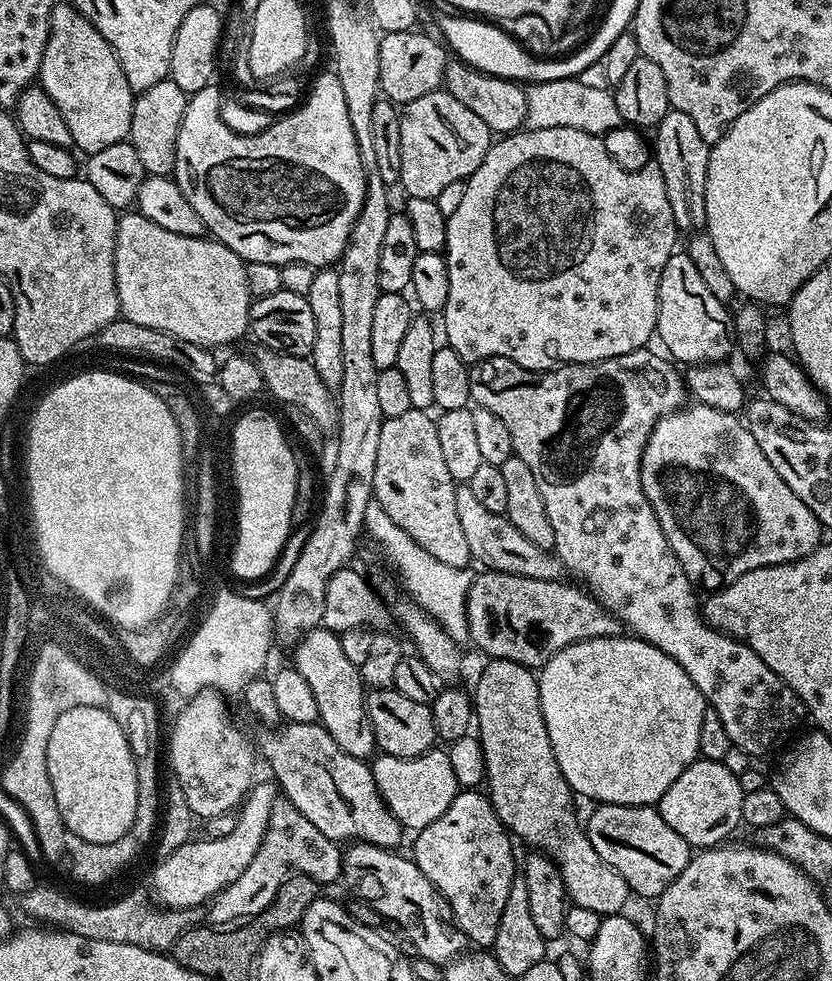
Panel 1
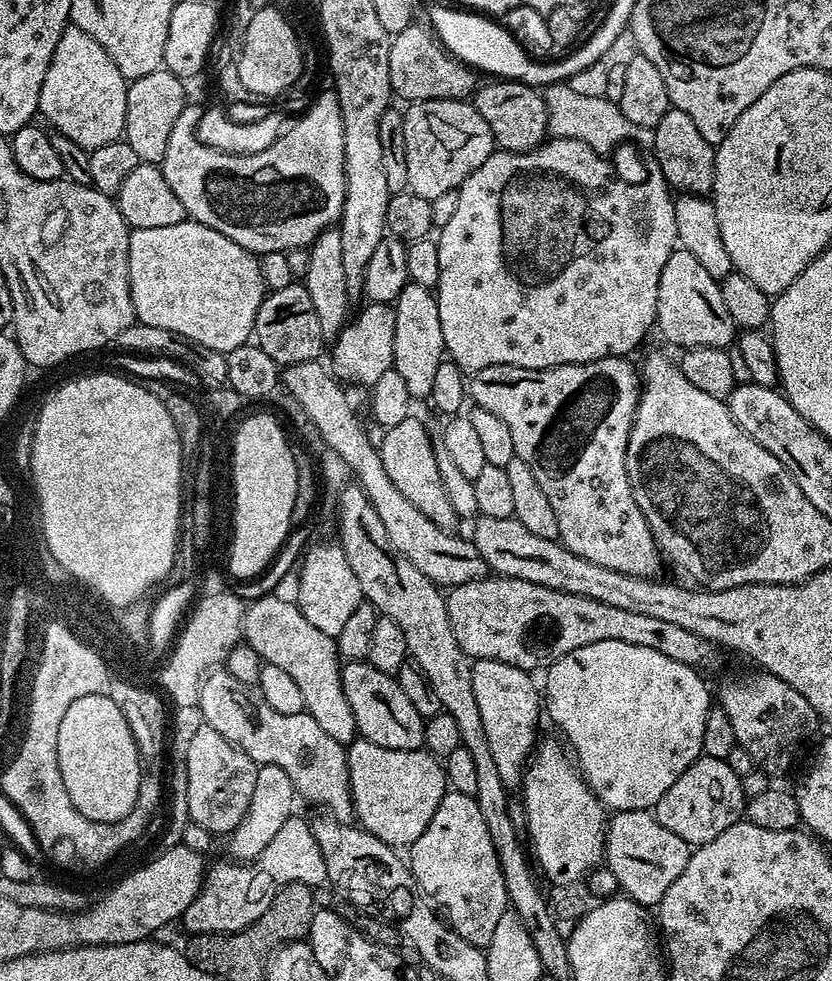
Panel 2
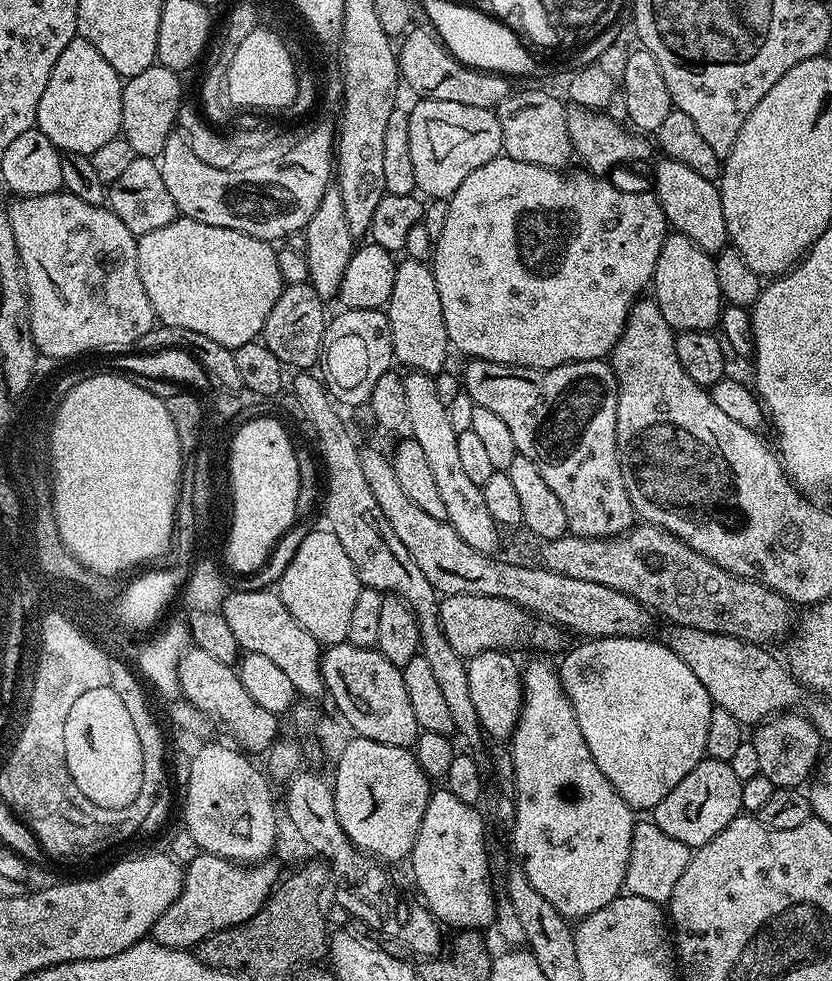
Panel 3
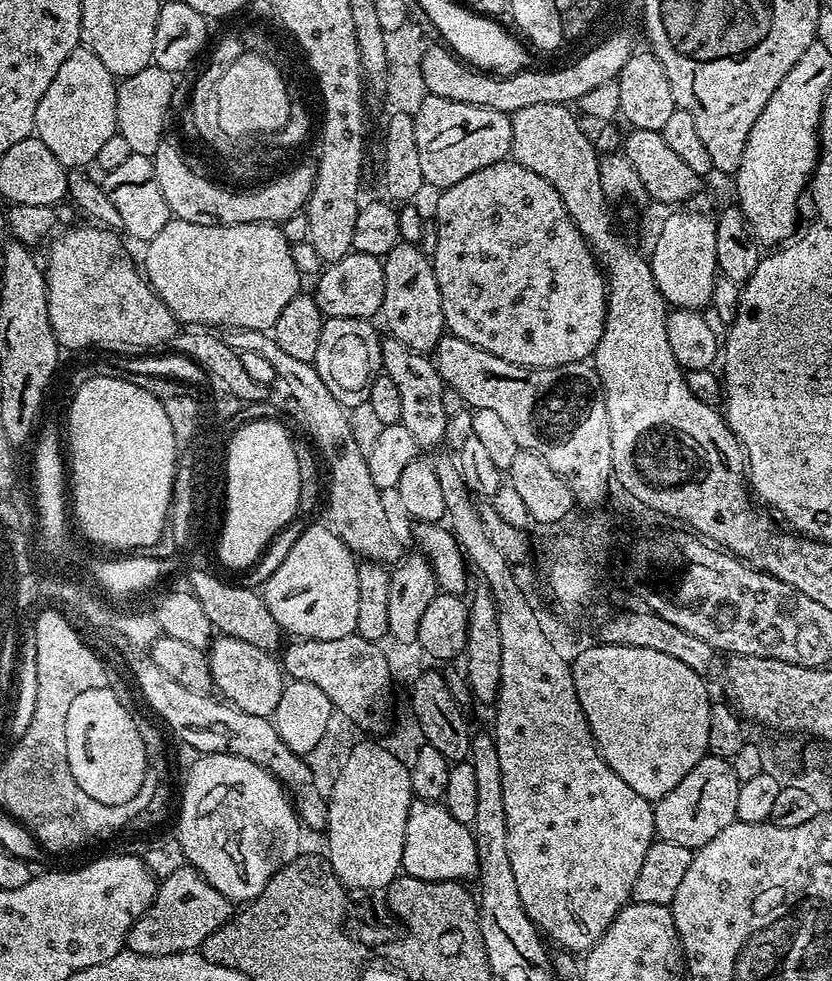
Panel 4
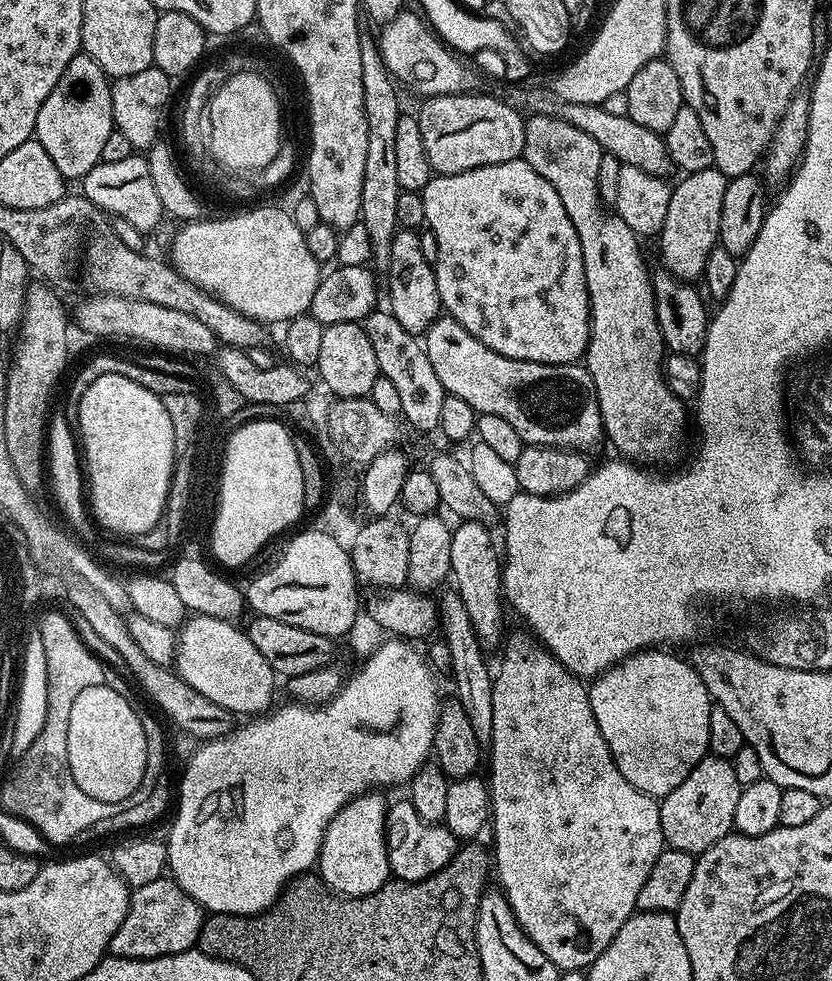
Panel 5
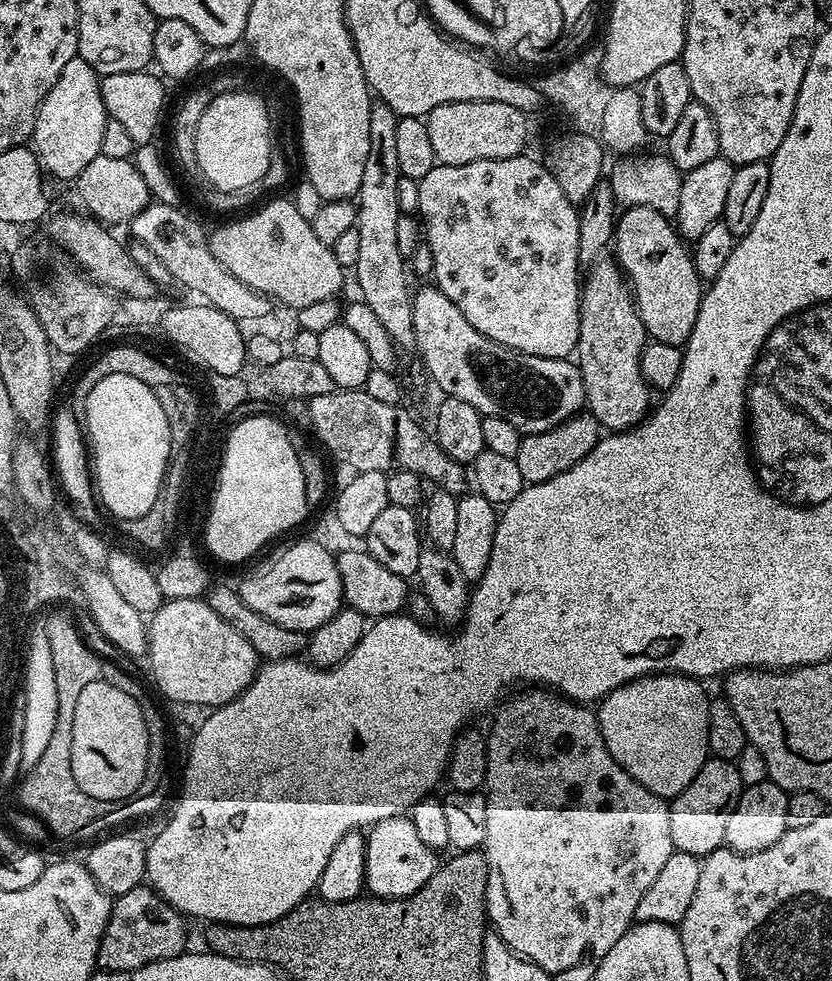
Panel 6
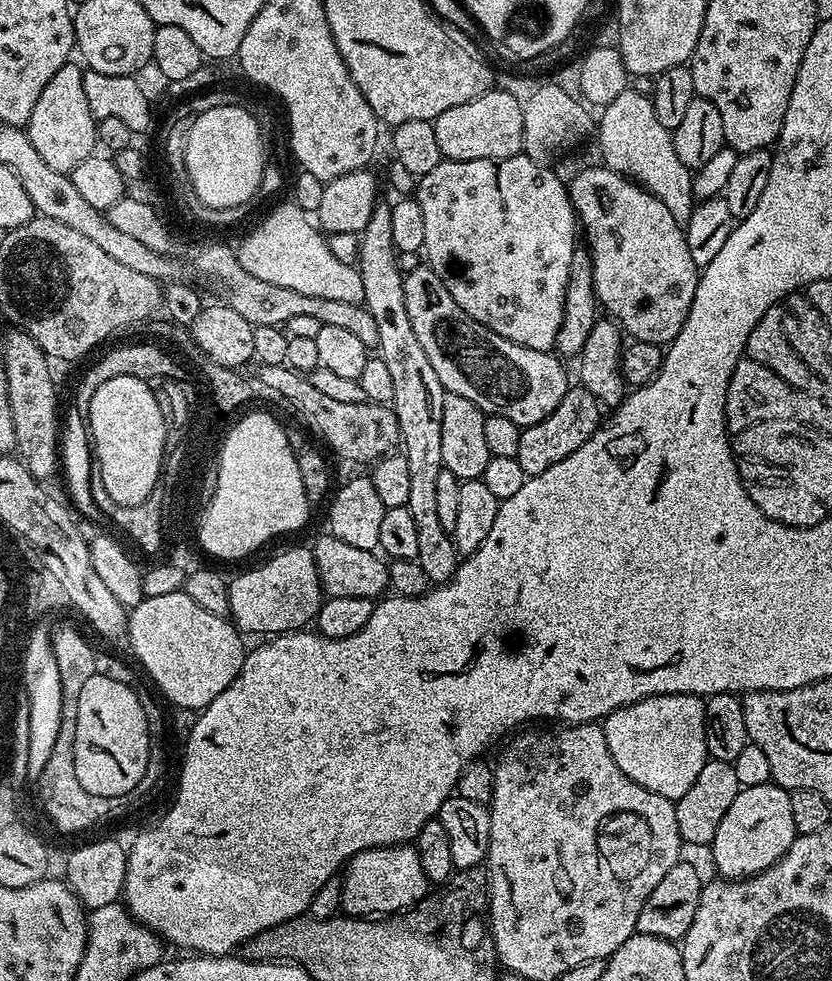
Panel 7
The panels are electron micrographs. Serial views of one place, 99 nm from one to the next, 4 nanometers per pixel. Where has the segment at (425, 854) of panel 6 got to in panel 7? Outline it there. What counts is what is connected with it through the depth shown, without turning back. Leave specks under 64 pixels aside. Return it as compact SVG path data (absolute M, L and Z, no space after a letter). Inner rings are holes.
M392 844L389 848L363 848L348 861L340 880L340 908L347 915L372 918L377 914L405 911L429 895L430 885L422 874L415 847Z

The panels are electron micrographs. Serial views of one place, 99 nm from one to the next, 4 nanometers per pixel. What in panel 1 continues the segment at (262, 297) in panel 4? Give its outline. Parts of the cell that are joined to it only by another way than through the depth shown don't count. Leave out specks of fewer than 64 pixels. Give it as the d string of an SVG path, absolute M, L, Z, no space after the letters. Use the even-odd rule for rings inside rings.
M128 210L116 222L116 249L114 250L114 274L118 286L118 302L120 303L120 316L130 322L138 322L138 326L150 326L150 330L162 330L166 334L174 334L174 338L182 338L186 342L200 344L204 348L219 349L219 344L232 344L240 335L249 331L248 312L252 308L253 297L246 282L248 264L234 250L215 238L204 236L183 236L170 234L170 230L162 230L162 226L154 226L150 218L146 218L139 210Z

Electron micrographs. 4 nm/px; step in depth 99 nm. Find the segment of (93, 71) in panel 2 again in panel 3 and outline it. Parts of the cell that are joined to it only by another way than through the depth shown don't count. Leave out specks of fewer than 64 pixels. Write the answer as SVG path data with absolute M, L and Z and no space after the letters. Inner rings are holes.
M82 38L74 39L66 50L62 50L58 62L54 62L54 70L50 70L50 82L46 82L46 91L42 93L42 102L38 102L36 111L36 127L61 153L74 156L92 157L94 150L100 149L106 142L113 140L122 132L122 77Z

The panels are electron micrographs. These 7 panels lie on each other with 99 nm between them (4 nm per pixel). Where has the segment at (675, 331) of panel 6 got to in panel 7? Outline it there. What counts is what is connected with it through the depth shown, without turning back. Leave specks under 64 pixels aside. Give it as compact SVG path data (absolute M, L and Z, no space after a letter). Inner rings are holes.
M603 166L597 168L584 168L576 177L573 178L572 184L567 185L568 197L572 199L572 208L576 211L579 223L582 225L582 232L588 235L586 247L592 254L592 273L594 274L594 290L596 291L596 303L601 309L604 308L609 317L625 333L629 332L632 340L641 340L642 342L650 342L651 344L659 344L667 346L671 344L673 338L682 330L682 326L686 322L686 318L690 314L690 306L694 302L694 290L700 281L700 272L696 267L694 258L690 258L690 246L686 246L686 238L684 237L684 228L674 222L674 214L670 214L670 210L666 210L666 206L662 206L662 202L656 196L653 196L648 189L637 186L628 177L620 175L620 173L610 170Z

